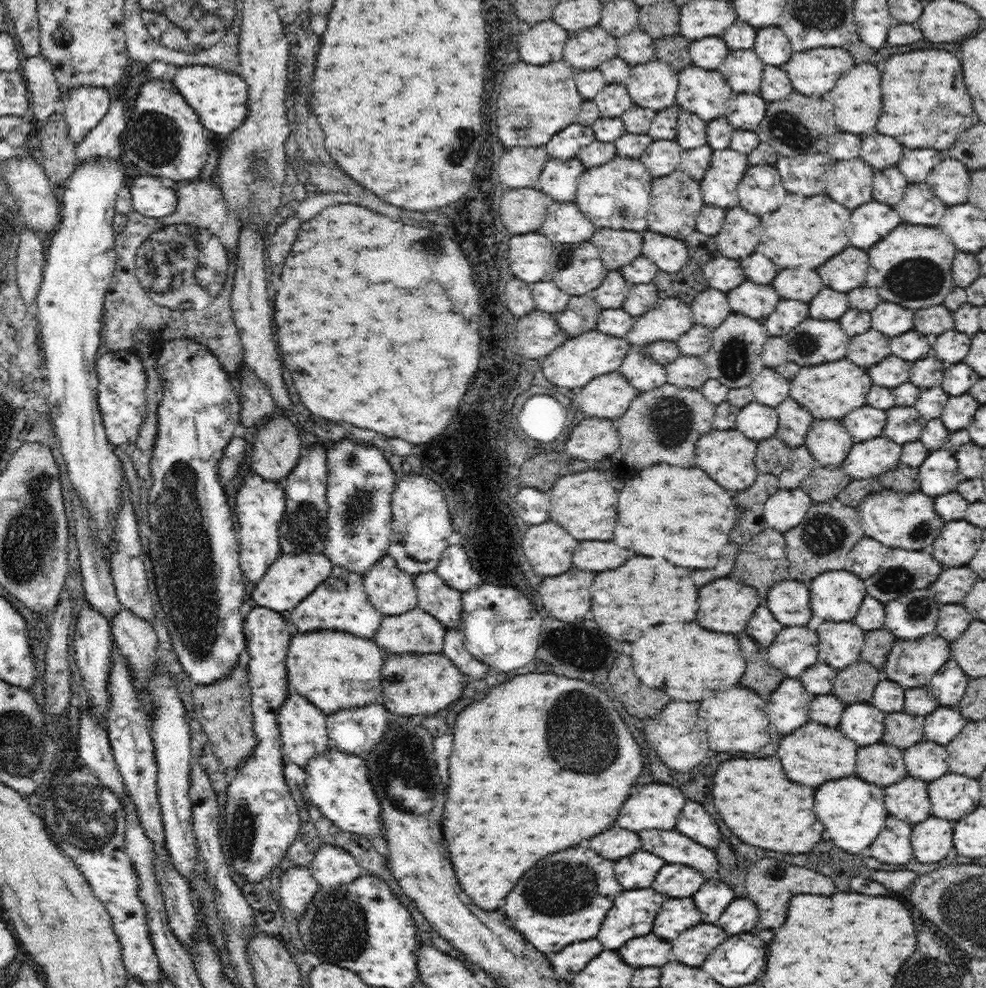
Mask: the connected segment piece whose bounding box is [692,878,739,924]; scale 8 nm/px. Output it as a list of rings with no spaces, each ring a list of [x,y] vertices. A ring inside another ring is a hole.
[[[712,878],[704,881],[692,898],[700,911],[702,920],[708,924],[716,924],[724,910],[738,895],[734,894],[734,890],[728,888],[724,882],[714,882]]]

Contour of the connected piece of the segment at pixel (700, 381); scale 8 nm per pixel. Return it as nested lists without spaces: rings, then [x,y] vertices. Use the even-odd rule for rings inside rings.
[[[680,355],[665,366],[667,382],[678,388],[698,388],[710,379],[707,366],[702,357]]]

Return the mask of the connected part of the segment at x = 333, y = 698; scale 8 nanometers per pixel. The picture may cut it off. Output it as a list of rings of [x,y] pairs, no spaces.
[[[292,630],[285,660],[289,687],[327,715],[372,702],[383,704],[380,672],[384,657],[384,650],[377,645],[374,637],[354,636],[340,630],[314,630],[304,634]]]

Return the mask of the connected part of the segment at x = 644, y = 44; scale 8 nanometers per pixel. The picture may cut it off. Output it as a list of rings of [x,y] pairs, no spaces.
[[[641,29],[630,31],[617,41],[617,56],[630,66],[650,61],[654,56],[652,37]]]

